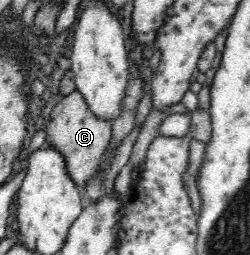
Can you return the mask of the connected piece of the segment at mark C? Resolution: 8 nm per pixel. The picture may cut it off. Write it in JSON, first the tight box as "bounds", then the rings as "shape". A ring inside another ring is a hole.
{"bounds":[44,89,112,189],"shape":[[[76,89],[71,95],[63,96],[54,106],[44,129],[46,145],[59,150],[59,154],[66,161],[66,171],[77,189],[86,189],[88,181],[98,174],[104,163],[105,151],[112,141],[112,123],[91,114],[88,103],[84,103],[84,98]]]}

